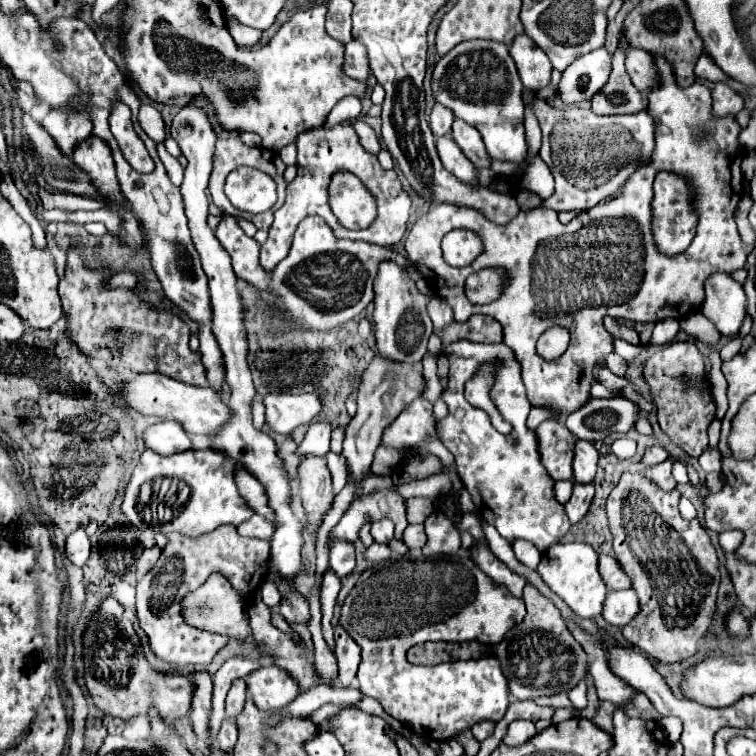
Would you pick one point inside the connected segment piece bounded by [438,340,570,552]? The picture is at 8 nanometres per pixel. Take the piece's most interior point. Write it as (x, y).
(510, 488)

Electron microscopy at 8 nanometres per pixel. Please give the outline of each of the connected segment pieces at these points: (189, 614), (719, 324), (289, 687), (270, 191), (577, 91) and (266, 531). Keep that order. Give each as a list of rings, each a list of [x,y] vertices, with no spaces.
[[[210,576],[198,592],[190,592],[186,600],[182,600],[182,606],[186,608],[186,620],[190,620],[194,626],[206,628],[210,632],[224,632],[230,638],[244,640],[248,636],[248,612],[244,604],[238,600],[238,592],[226,584],[224,576]]]
[[[714,272],[704,280],[704,292],[702,314],[714,322],[720,334],[736,334],[746,316],[746,294],[742,284],[728,272]]]
[[[276,666],[258,668],[246,676],[246,684],[254,704],[266,712],[288,706],[300,694],[300,684],[288,672]]]
[[[236,168],[226,178],[226,196],[234,208],[240,212],[260,214],[274,206],[276,202],[276,184],[264,172],[256,168]]]
[[[604,48],[576,58],[558,84],[558,98],[564,104],[580,104],[590,100],[610,76],[610,54]]]
[[[254,514],[250,520],[242,522],[238,526],[238,534],[246,538],[258,538],[258,540],[270,540],[274,534],[274,524],[270,524],[268,518]]]

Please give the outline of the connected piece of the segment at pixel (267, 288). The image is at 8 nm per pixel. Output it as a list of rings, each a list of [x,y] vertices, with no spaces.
[[[222,216],[216,228],[216,238],[230,254],[234,274],[270,296],[270,300],[262,298],[270,312],[270,328],[264,330],[264,336],[286,334],[290,330],[326,332],[348,322],[374,300],[372,284],[374,276],[378,274],[378,260],[382,260],[382,256],[394,256],[394,260],[402,260],[402,264],[406,264],[406,258],[390,248],[336,238],[320,216],[306,216],[298,224],[290,254],[270,272],[266,272],[258,262],[260,244],[244,234],[236,218]]]

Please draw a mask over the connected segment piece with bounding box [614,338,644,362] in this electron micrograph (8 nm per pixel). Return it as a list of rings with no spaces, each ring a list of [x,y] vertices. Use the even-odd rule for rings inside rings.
[[[614,338],[614,352],[620,354],[626,362],[632,362],[640,352],[644,350],[644,346],[634,346],[626,340],[620,340],[620,338]]]

